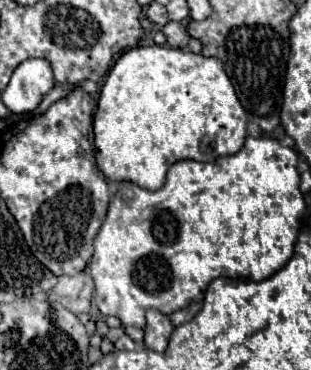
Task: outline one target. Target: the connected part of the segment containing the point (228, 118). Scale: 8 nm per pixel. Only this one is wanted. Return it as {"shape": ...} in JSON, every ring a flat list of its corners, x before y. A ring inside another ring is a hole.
{"shape":[[140,45,134,47,130,51,126,51,110,69,106,83,100,91,100,99,98,99,98,109,94,113,94,147,96,147,96,165,100,167,100,171,112,179,112,181,130,181,136,183,142,189,160,189,164,179,166,179,166,171,170,165,174,165,178,159,194,159,194,161,214,161,218,157,224,155,234,155,240,151,240,147,246,141,246,111,240,105,236,91,222,67,220,59,214,57,204,57,204,55,196,55,192,51,182,51,182,49,174,49,168,45]]}

